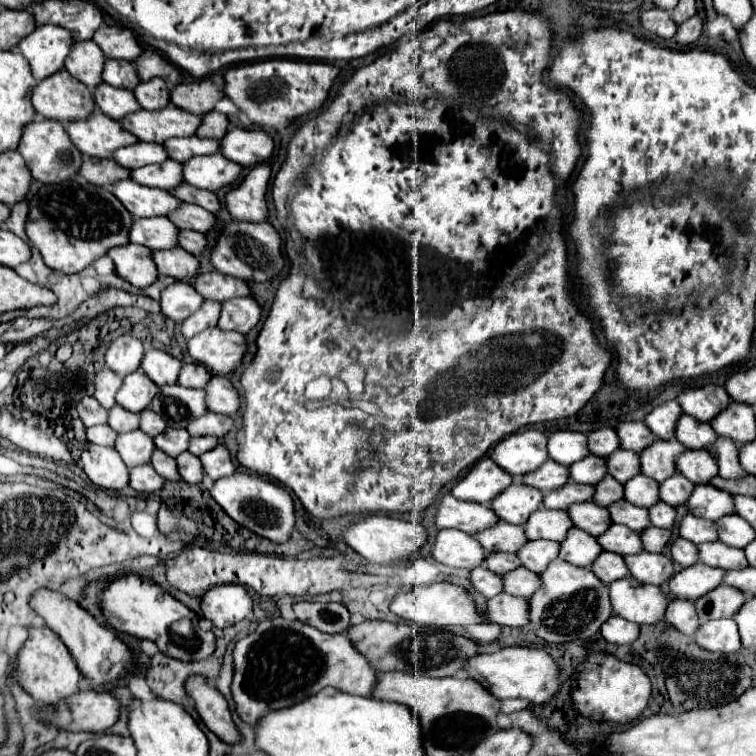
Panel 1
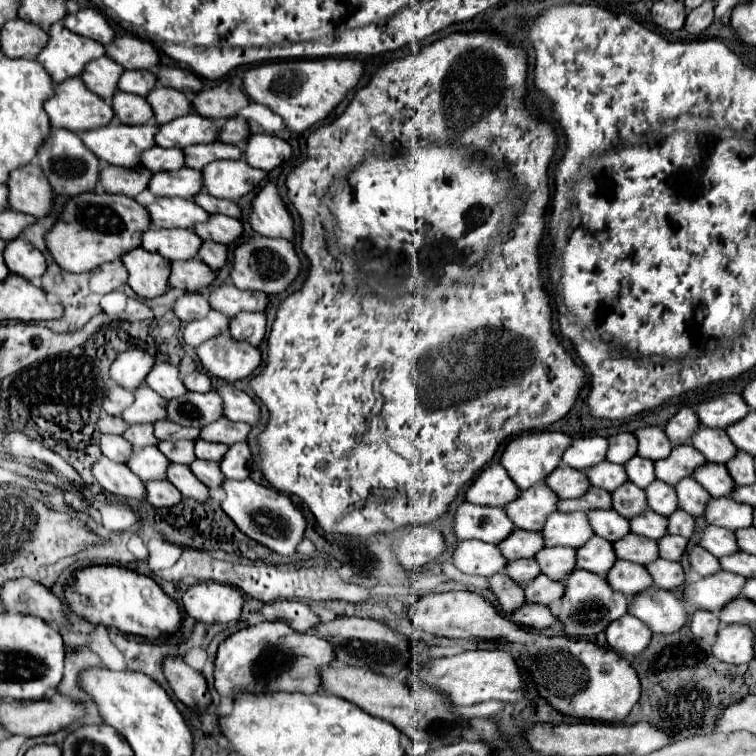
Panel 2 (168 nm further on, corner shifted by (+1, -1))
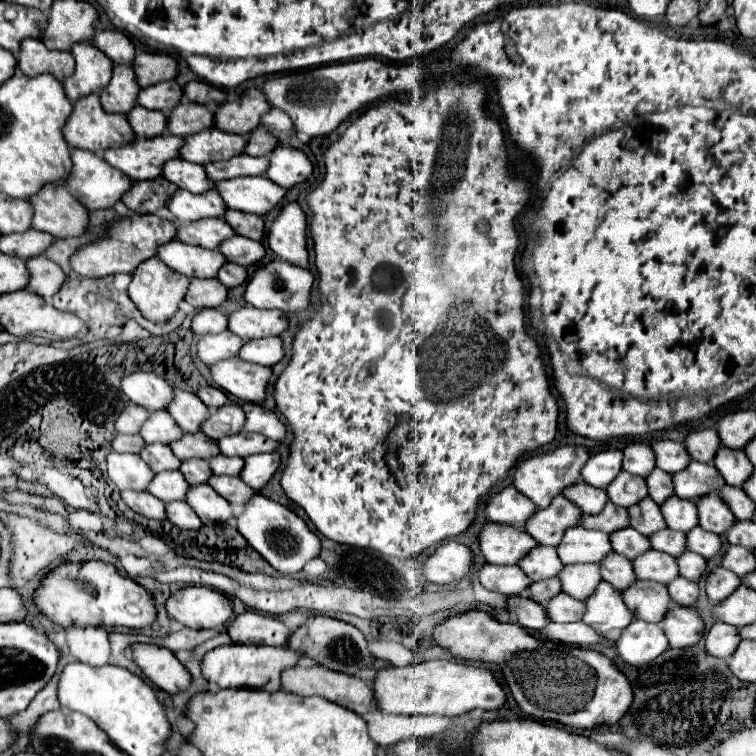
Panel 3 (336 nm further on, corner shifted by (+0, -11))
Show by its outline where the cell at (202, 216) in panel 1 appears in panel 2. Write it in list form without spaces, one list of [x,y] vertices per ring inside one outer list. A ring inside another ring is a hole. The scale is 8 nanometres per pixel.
[[[212,214],[210,222],[196,226],[196,234],[202,240],[212,240],[212,242],[230,246],[242,236],[244,228],[240,228],[240,226],[242,224],[236,218],[230,218],[230,216],[224,216],[224,214]]]

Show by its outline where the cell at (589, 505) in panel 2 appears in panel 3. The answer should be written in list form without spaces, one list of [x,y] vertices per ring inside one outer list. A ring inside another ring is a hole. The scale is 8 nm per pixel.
[[[607,502],[605,508],[599,514],[595,514],[595,516],[583,514],[579,524],[585,526],[585,528],[593,528],[593,530],[601,530],[601,532],[611,534],[615,530],[629,526],[629,514],[627,514],[625,508],[615,506],[613,502]]]

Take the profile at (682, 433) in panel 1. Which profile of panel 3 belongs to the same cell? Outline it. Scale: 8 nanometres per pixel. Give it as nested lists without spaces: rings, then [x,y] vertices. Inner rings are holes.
[[[721,446],[713,460],[719,474],[731,486],[741,486],[753,472],[753,464],[747,460],[745,452],[733,452],[731,448]]]

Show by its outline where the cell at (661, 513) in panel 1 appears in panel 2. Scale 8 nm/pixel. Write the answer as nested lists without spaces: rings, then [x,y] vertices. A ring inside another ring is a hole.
[[[676,510],[676,514],[668,516],[668,532],[684,536],[684,538],[692,538],[694,528],[696,528],[696,520],[692,520],[692,518],[694,516],[690,516],[684,510]]]

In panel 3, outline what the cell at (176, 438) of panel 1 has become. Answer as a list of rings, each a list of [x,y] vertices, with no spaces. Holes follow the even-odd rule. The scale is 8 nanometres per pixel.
[[[189,458],[189,460],[183,460],[181,462],[181,474],[185,476],[185,480],[189,484],[205,484],[207,478],[211,476],[211,470],[209,470],[209,464],[201,458]]]

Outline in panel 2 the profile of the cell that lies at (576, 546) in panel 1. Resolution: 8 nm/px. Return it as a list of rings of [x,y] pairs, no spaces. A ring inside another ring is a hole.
[[[594,536],[590,538],[580,550],[578,550],[578,568],[596,572],[600,576],[606,576],[610,572],[610,568],[614,566],[614,562],[618,560],[612,542]]]

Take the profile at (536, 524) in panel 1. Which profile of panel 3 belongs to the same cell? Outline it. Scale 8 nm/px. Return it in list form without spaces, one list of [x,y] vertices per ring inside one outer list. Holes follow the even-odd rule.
[[[583,526],[567,528],[565,536],[561,538],[561,544],[557,546],[557,554],[563,564],[601,562],[601,558],[609,552],[609,536],[605,532],[587,530]]]

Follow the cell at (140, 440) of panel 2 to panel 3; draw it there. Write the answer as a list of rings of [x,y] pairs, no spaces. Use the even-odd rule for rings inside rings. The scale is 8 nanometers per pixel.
[[[147,444],[139,456],[145,460],[145,464],[149,464],[149,468],[153,472],[163,472],[163,470],[177,470],[181,460],[177,460],[177,456],[173,456],[171,448],[167,444]]]

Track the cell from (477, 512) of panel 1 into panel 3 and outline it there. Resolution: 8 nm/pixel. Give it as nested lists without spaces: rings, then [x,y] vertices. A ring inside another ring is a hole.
[[[485,522],[479,532],[479,550],[491,564],[517,564],[537,542],[509,524]]]

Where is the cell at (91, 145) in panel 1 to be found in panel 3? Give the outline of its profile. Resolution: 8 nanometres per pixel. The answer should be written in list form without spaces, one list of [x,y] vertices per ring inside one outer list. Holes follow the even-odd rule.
[[[163,134],[155,138],[135,138],[125,146],[111,146],[101,156],[131,180],[153,180],[161,174],[165,160],[177,158],[183,140]]]

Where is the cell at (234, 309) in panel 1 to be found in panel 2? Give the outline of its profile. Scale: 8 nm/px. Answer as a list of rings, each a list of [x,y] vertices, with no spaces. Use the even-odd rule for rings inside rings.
[[[240,314],[230,320],[230,334],[234,340],[258,346],[266,336],[266,316],[264,314]]]

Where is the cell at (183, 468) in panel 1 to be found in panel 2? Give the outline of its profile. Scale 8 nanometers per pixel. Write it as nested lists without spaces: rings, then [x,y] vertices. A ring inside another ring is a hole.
[[[194,460],[190,464],[192,472],[196,474],[196,478],[200,478],[200,482],[204,482],[208,488],[218,488],[224,482],[224,474],[220,470],[218,462],[208,462],[208,460]]]

